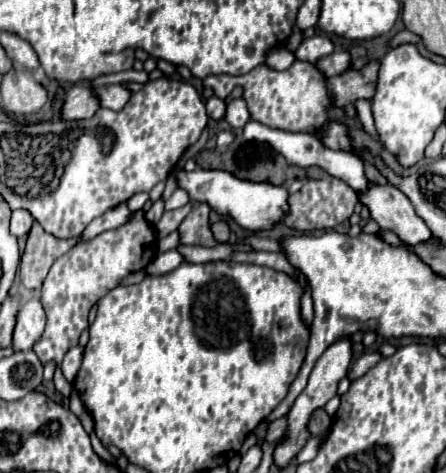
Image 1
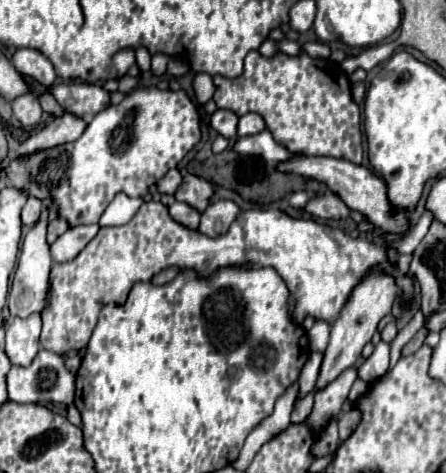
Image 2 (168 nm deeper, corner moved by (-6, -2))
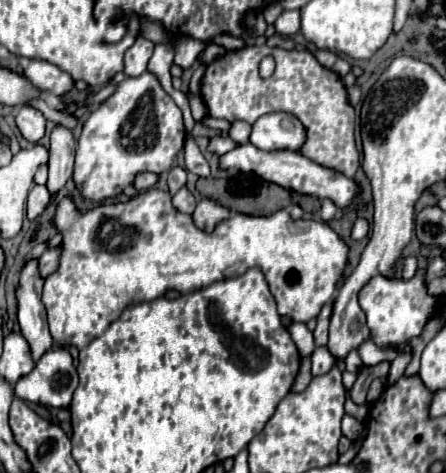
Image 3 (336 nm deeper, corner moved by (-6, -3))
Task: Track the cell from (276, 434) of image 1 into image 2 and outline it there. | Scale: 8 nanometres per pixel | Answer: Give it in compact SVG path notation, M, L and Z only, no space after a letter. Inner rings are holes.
M314 351L314 353L310 355L310 359L306 361L306 365L304 365L302 373L300 373L300 379L298 379L298 383L300 383L300 393L302 393L302 395L310 393L310 391L316 387L318 373L320 373L320 363L322 363L322 353Z

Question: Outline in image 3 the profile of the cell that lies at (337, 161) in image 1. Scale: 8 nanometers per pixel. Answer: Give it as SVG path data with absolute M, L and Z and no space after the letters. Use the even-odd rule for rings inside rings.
M216 136L216 138L212 138L212 140L210 140L208 150L210 150L210 152L214 152L214 154L218 154L218 156L222 156L222 154L226 154L226 152L234 150L234 146L240 146L240 144L238 144L238 142L234 142L232 138Z

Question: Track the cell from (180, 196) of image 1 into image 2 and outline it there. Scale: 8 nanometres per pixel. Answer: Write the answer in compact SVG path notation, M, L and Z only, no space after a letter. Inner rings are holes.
M176 201L174 205L170 205L170 215L176 221L182 221L182 225L186 225L190 229L196 229L198 221L200 221L200 213L194 207L190 207L188 203L182 203L182 201Z

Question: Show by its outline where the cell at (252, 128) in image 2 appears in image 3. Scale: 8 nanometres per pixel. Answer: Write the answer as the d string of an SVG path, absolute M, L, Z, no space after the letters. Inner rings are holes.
M272 112L258 118L252 124L250 142L260 150L278 150L288 148L292 152L300 152L300 146L306 140L306 132L300 120L286 112Z

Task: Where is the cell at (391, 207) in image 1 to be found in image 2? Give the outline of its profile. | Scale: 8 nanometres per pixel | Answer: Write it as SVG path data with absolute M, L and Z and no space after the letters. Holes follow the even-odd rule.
M294 155L286 161L274 163L274 169L282 173L296 173L296 175L302 175L304 179L316 179L324 183L332 193L336 193L346 203L348 209L360 211L364 217L368 217L368 221L372 221L376 227L384 231L400 233L400 231L406 231L408 227L408 215L394 213L394 209L390 209L390 201L386 201L386 183L362 165L354 165L350 161L338 161L334 157L304 157L304 155L296 157Z

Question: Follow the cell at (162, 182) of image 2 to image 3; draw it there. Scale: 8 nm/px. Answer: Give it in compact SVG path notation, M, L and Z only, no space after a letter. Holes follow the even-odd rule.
M140 174L140 176L136 176L134 186L136 186L136 190L142 192L142 190L148 190L148 188L154 188L156 182L158 182L158 174Z

